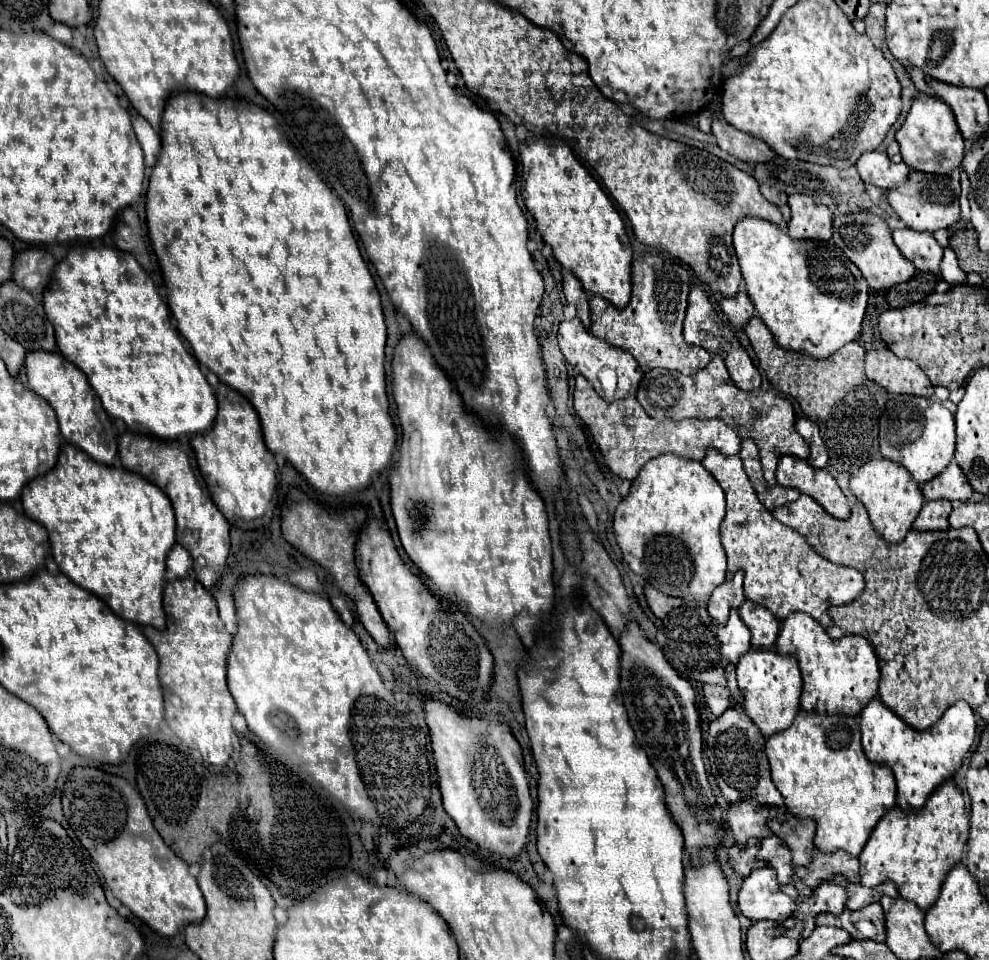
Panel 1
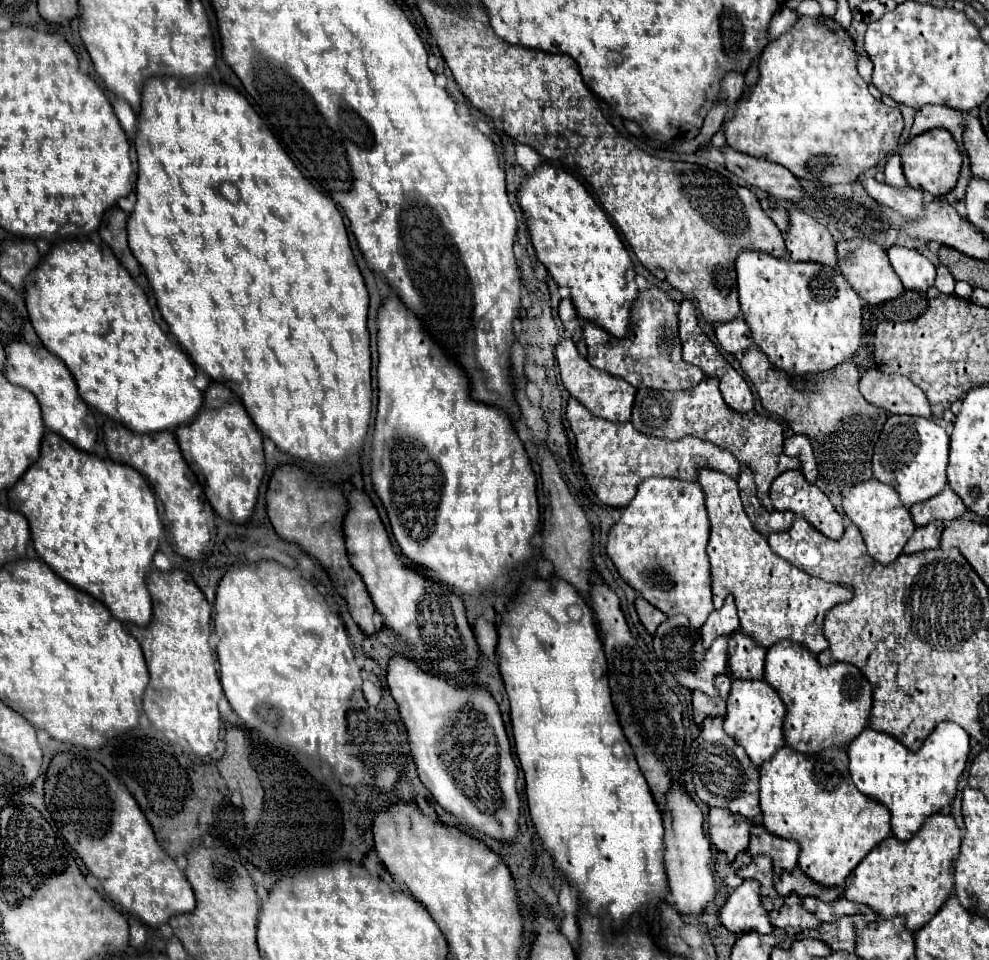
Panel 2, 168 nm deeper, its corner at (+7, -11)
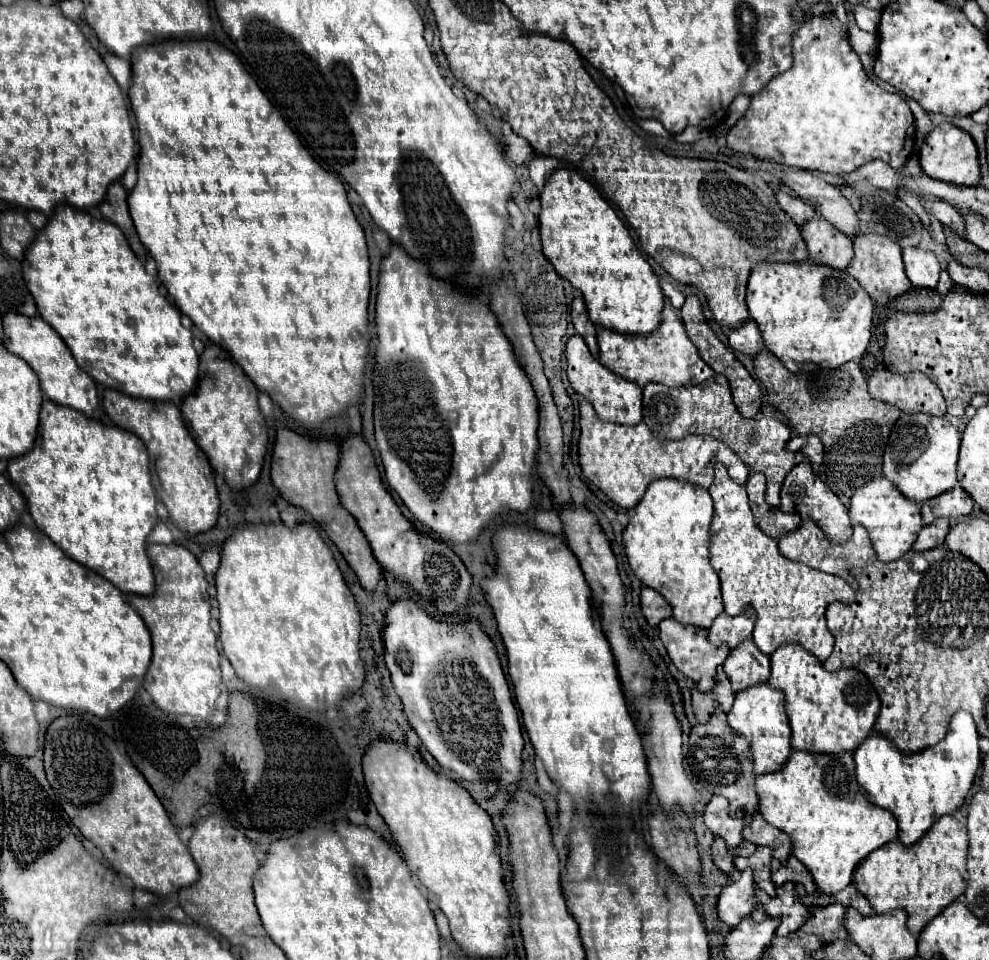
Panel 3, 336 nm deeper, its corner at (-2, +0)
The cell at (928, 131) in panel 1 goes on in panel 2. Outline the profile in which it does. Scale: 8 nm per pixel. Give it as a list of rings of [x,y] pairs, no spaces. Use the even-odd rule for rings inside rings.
[[[934,128],[916,138],[910,138],[900,148],[900,156],[902,156],[904,176],[912,188],[928,192],[932,196],[944,196],[956,188],[956,182],[960,176],[960,166],[962,166],[962,154],[948,130]]]

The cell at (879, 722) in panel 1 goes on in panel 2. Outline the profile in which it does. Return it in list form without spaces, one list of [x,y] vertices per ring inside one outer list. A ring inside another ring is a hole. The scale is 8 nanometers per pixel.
[[[940,722],[926,738],[918,752],[908,750],[896,738],[866,728],[848,748],[850,778],[856,788],[884,804],[892,816],[892,836],[896,840],[910,840],[932,814],[946,810],[958,792],[958,780],[966,768],[970,738],[956,722]]]

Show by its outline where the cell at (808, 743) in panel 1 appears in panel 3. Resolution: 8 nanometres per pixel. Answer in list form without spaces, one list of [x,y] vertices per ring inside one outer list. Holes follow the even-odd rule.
[[[793,749],[783,769],[767,775],[759,775],[755,785],[759,795],[759,813],[767,819],[767,823],[785,831],[791,837],[793,855],[803,865],[807,865],[817,887],[827,895],[833,895],[851,883],[853,871],[861,859],[865,859],[871,851],[883,847],[885,843],[897,839],[897,831],[899,831],[897,819],[889,815],[887,809],[877,807],[865,799],[865,795],[861,793],[855,781],[855,761],[849,751],[809,753],[809,751]]]

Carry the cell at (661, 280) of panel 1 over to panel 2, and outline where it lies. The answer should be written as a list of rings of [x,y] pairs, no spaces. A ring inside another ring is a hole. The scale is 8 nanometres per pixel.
[[[642,290],[632,308],[632,328],[626,338],[614,338],[594,322],[584,322],[584,338],[588,344],[588,362],[616,378],[626,380],[634,388],[654,390],[688,390],[704,380],[704,372],[682,360],[678,338],[678,308],[664,290]]]

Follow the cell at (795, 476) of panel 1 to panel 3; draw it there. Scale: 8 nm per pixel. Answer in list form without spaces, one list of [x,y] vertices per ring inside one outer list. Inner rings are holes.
[[[803,461],[799,465],[795,465],[781,487],[781,511],[787,513],[799,513],[799,515],[807,515],[809,519],[813,519],[823,533],[833,541],[833,543],[843,543],[851,537],[853,529],[851,529],[851,521],[849,521],[849,511],[845,509],[845,505],[839,501],[839,497],[813,473],[811,463]]]

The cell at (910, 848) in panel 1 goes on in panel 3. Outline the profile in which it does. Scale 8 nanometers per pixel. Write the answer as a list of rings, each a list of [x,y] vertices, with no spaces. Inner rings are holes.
[[[945,815],[939,821],[935,821],[935,825],[931,827],[931,831],[927,831],[917,843],[913,845],[903,845],[899,839],[889,841],[887,845],[875,849],[869,857],[865,857],[861,861],[861,865],[855,871],[853,877],[853,885],[857,887],[859,893],[863,893],[873,911],[875,913],[887,913],[893,909],[905,909],[909,919],[907,919],[907,927],[913,935],[919,935],[921,929],[935,917],[939,915],[949,903],[953,903],[955,899],[959,899],[965,889],[967,889],[967,827],[955,819],[953,815]]]

